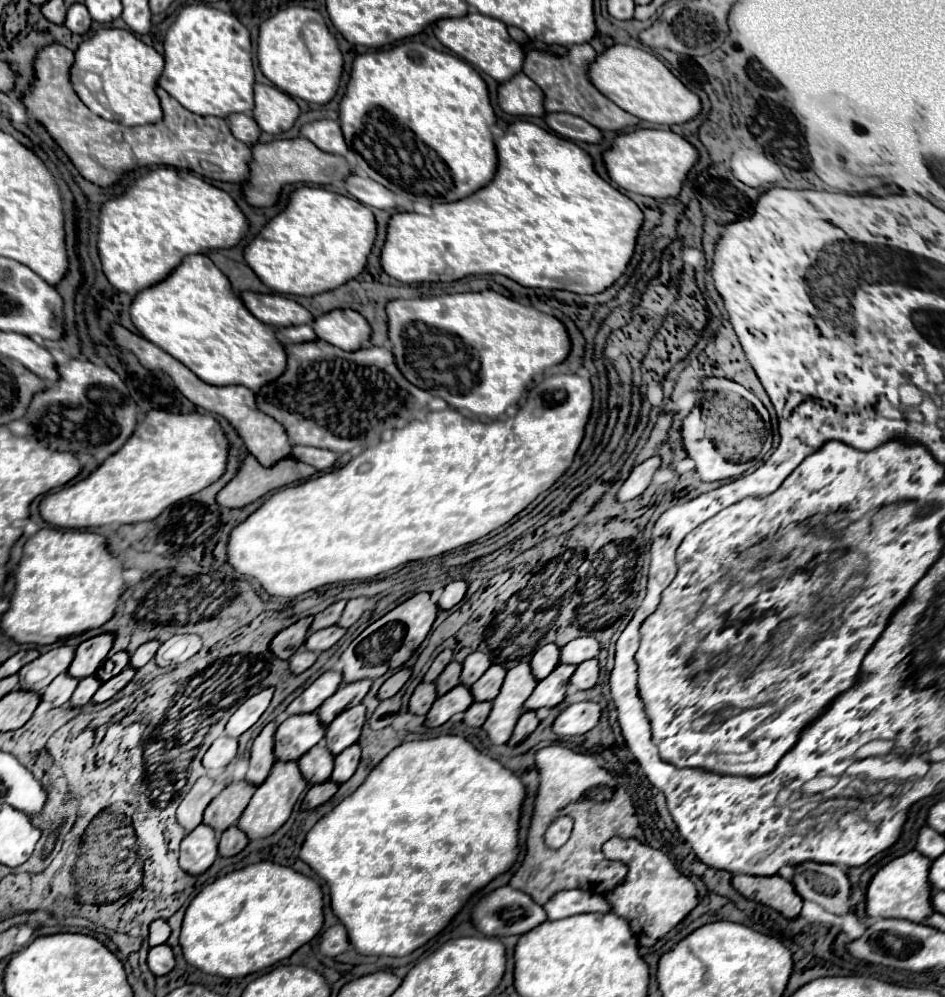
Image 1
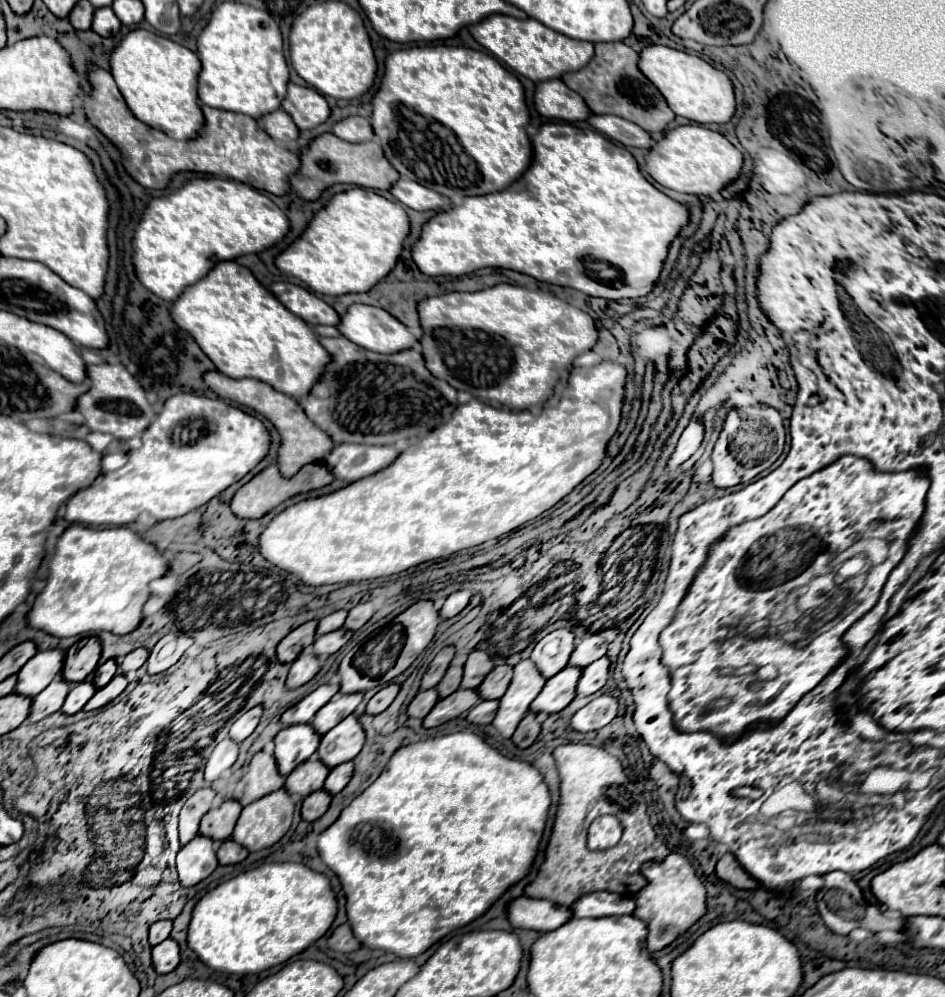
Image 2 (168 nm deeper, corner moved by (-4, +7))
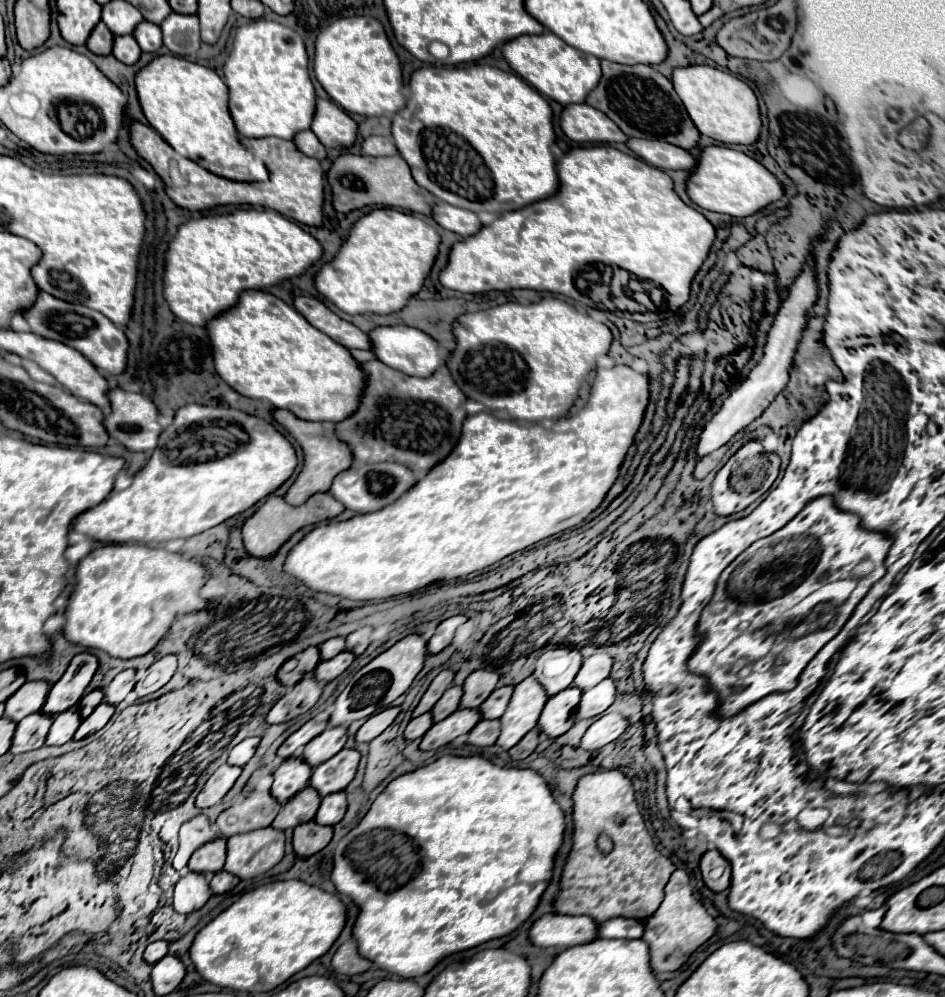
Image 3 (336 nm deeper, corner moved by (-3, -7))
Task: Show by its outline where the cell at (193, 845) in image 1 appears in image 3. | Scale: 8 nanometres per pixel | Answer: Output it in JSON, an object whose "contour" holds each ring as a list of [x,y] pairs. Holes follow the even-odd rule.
{"contour":[[[187,872],[175,886],[175,902],[173,908],[177,914],[191,914],[201,910],[211,898],[209,882],[205,876],[197,876],[197,872]]]}

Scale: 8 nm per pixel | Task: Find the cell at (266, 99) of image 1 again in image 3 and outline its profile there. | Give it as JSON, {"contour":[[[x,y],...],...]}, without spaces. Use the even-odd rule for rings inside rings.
{"contour":[[[317,100],[317,116],[311,128],[327,148],[347,150],[359,138],[359,124],[333,100]]]}

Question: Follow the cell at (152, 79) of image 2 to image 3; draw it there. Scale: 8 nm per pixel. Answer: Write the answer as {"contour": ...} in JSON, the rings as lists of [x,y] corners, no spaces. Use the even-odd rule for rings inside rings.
{"contour":[[[159,56],[135,76],[135,84],[149,124],[181,156],[227,180],[257,182],[269,178],[267,166],[241,142],[229,112],[229,88],[215,70],[181,56]]]}

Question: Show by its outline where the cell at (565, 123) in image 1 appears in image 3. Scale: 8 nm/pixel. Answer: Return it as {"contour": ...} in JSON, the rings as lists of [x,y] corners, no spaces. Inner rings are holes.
{"contour":[[[633,138],[627,142],[627,146],[635,154],[639,154],[645,162],[649,162],[661,170],[693,170],[697,166],[695,156],[691,156],[687,150],[673,146],[669,142]]]}

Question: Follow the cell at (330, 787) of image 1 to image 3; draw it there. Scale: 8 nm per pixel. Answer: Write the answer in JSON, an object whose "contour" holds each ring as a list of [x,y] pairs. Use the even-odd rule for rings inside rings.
{"contour":[[[313,820],[295,828],[293,832],[293,850],[299,858],[309,858],[323,850],[333,836],[331,826],[319,826]]]}

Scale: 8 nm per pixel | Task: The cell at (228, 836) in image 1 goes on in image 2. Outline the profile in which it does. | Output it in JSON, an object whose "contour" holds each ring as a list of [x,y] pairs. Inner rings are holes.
{"contour":[[[228,838],[228,840],[218,844],[216,854],[218,854],[218,862],[220,864],[236,864],[236,862],[242,862],[248,856],[248,848],[240,846],[232,838]]]}

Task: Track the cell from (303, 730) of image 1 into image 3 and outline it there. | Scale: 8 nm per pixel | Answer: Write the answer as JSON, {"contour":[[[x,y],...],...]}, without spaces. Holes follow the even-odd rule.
{"contour":[[[301,758],[285,760],[279,766],[279,770],[273,774],[273,778],[275,780],[273,780],[273,786],[271,786],[271,796],[279,804],[283,804],[307,786],[307,782],[311,778],[311,768]]]}

